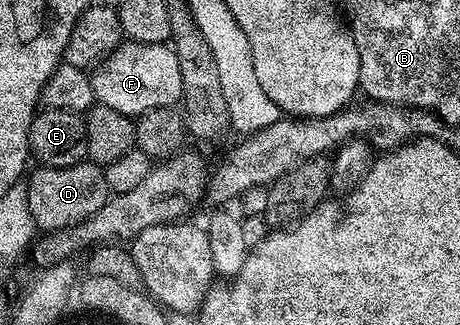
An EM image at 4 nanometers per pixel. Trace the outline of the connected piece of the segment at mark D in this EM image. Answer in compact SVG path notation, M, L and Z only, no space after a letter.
M93 162L73 164L67 168L38 166L35 169L34 173L32 173L33 171L29 173L29 176L31 175L30 180L28 176L25 185L28 194L28 210L32 210L35 225L42 232L55 232L61 228L76 226L80 222L84 222L92 214L96 214L96 210L100 210L100 206L104 206L104 202L108 199L105 171Z

